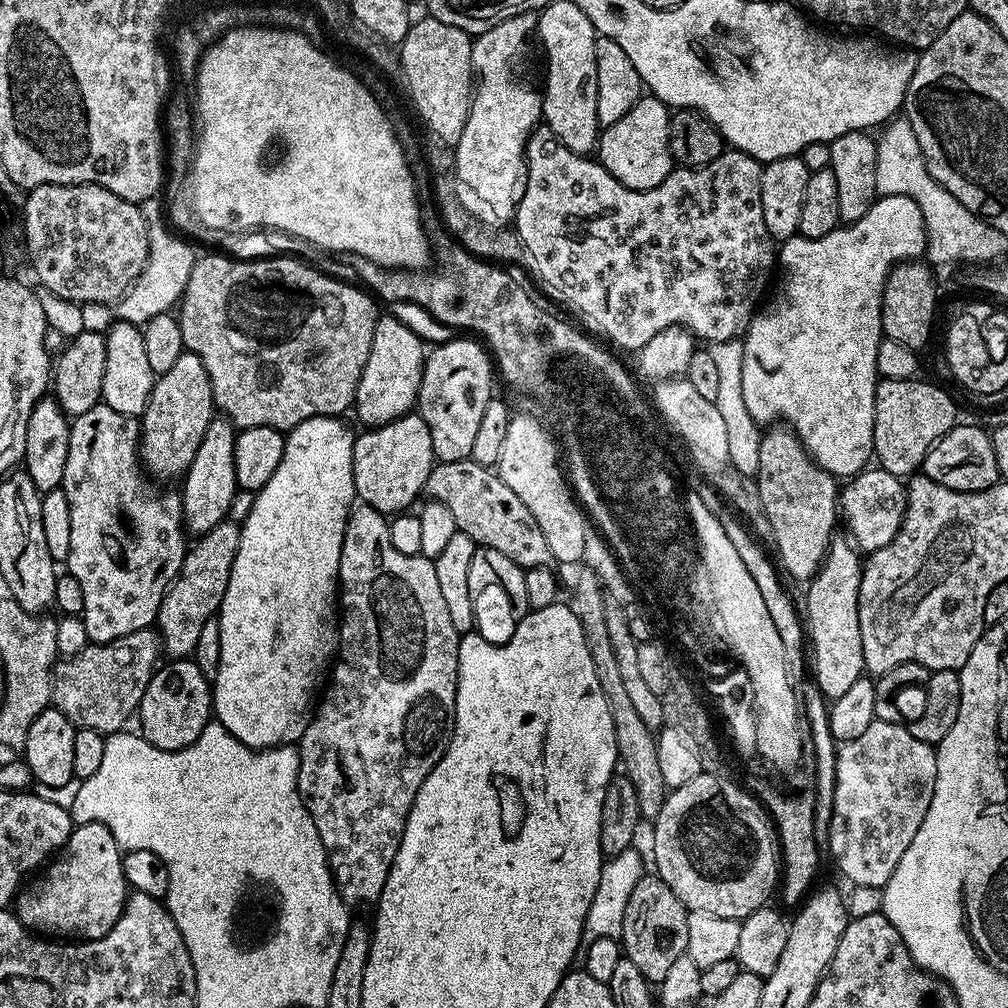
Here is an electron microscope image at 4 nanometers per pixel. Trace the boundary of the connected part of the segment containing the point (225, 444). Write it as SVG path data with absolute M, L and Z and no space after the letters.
M214 418L206 427L202 446L198 446L198 454L194 454L194 462L190 462L188 471L182 477L184 488L179 489L182 510L184 511L184 527L193 537L205 536L214 526L229 519L228 511L237 491L234 474L234 442L237 429L227 418Z

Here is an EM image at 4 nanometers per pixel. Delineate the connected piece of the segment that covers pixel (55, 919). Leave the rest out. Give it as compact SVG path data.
M102 822L76 824L64 847L36 878L29 888L28 885L21 887L14 901L14 914L25 928L48 938L71 938L76 942L102 938L112 929L114 922L118 922L130 895L120 843Z

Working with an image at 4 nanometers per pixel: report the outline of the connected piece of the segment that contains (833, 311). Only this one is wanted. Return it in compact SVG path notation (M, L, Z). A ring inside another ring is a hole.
M880 196L876 203L866 210L866 214L853 224L844 224L835 228L830 234L822 238L806 238L795 235L783 241L778 248L778 280L780 285L771 293L770 299L757 311L748 324L748 330L742 337L744 353L742 354L742 400L746 402L746 410L750 410L750 418L761 426L772 426L783 422L791 428L810 455L812 461L825 468L831 476L837 478L851 478L857 476L869 467L874 453L874 398L878 377L876 363L878 362L878 346L884 336L882 328L882 300L884 283L887 282L888 273L901 261L915 261L925 255L928 246L928 235L924 229L922 210L918 210L918 202L905 196Z

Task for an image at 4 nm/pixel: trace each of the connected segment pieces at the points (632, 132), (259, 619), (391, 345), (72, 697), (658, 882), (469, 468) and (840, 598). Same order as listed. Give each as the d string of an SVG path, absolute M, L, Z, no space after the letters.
M641 95L640 101L618 122L607 125L601 131L598 141L598 163L622 186L630 190L650 190L667 178L674 170L670 150L670 122L668 105L657 96Z
M315 416L302 422L297 428L287 433L282 462L278 462L278 470L270 477L270 482L262 486L262 490L255 493L253 509L249 516L240 524L238 538L238 554L234 558L234 566L230 570L230 582L226 586L226 594L220 603L218 619L220 622L220 637L222 638L222 654L220 665L212 684L212 706L215 719L238 742L254 749L278 748L282 744L295 745L303 738L304 732L314 715L314 701L325 683L330 672L330 665L338 652L338 581L340 579L340 559L344 545L344 531L348 514L357 499L354 478L352 477L352 442L354 432L344 425L343 419L334 416Z
M391 314L377 319L370 358L366 358L354 401L354 413L364 426L379 428L400 416L409 415L417 407L425 359L426 344L410 326Z
M155 627L143 628L109 644L89 643L77 656L61 659L52 669L52 704L77 728L105 734L119 732L131 716L133 719L137 715L159 656L162 641Z
M646 874L634 886L630 894L630 902L626 902L626 914L622 914L622 934L619 943L622 945L623 955L638 970L642 970L649 984L658 986L672 969L678 958L685 956L688 950L688 908L680 901L678 894L662 882L662 878L655 874Z
M470 458L449 464L433 463L432 473L424 483L424 492L431 499L442 502L446 506L446 510L450 510L450 514L454 514L457 529L466 533L477 546L498 550L498 554L506 554L506 558L510 558L510 562L514 562L519 568L525 570L546 568L553 563L550 546L546 542L546 537L542 535L538 522L534 522L534 514L530 514L526 502L522 502L522 498L518 498L518 494L514 494L514 490L510 490L510 486L506 486L506 482L502 482L500 475L492 468L484 468Z
M833 539L824 565L807 585L806 632L810 637L810 656L816 659L816 684L829 701L846 694L846 690L850 690L850 686L854 686L854 682L858 682L866 672L862 630L858 626L858 592L864 565L861 553L847 539L844 540Z

